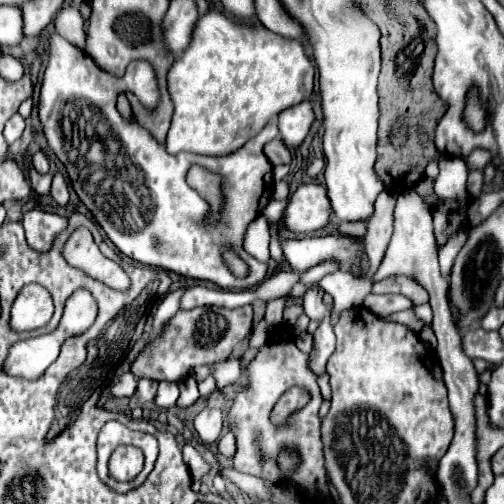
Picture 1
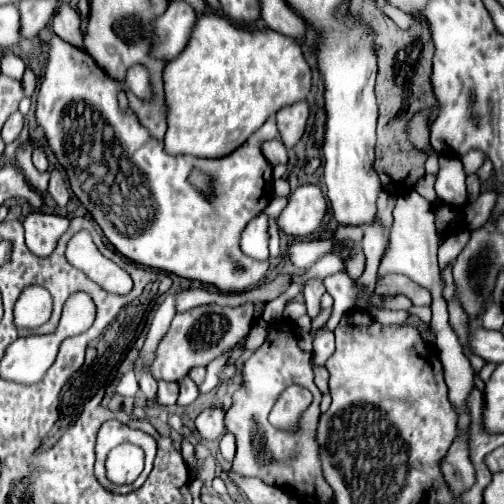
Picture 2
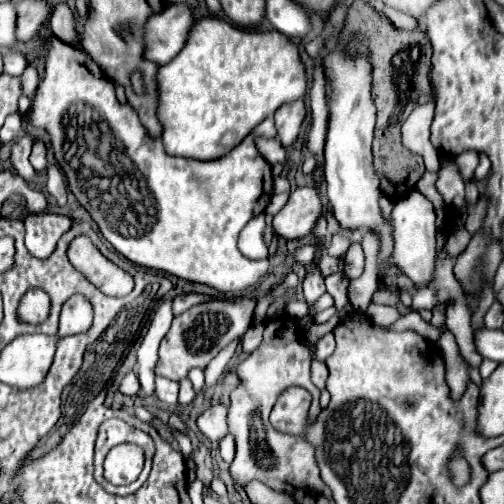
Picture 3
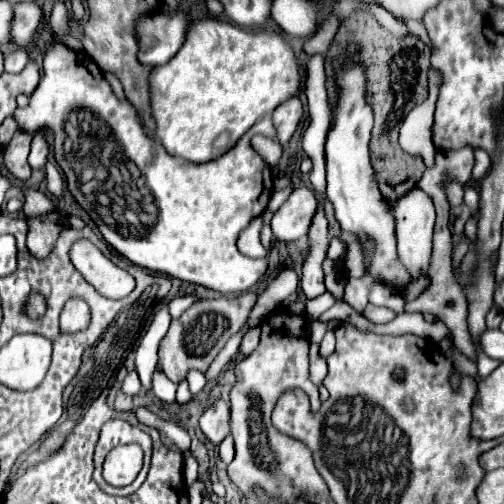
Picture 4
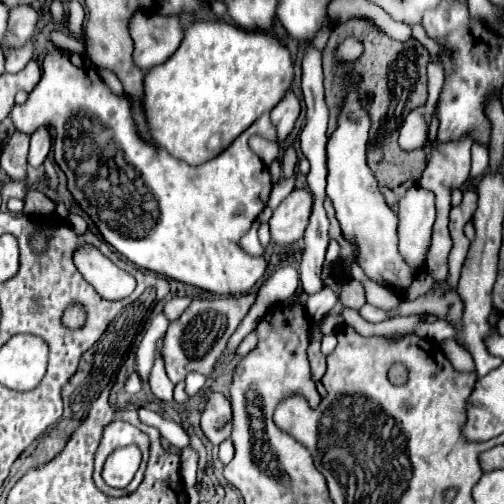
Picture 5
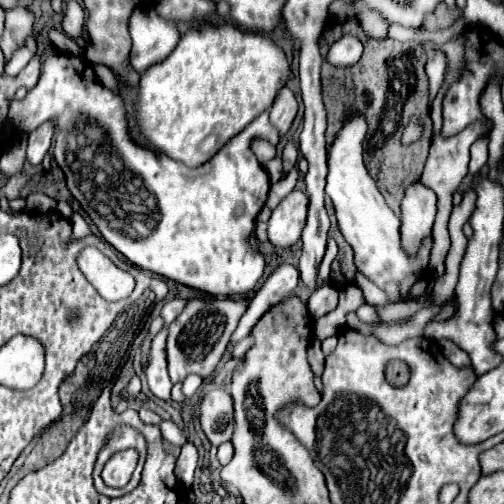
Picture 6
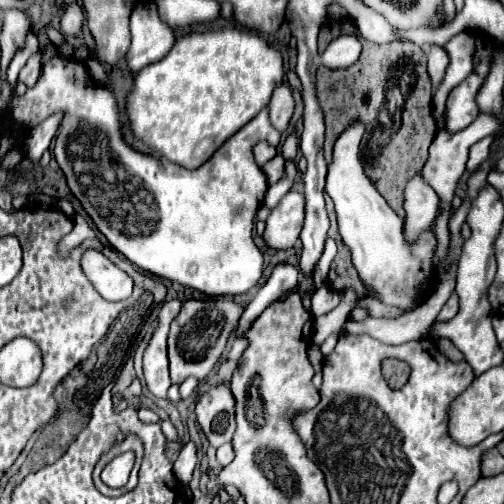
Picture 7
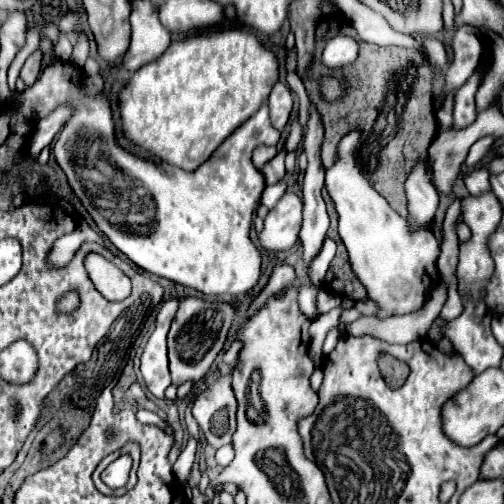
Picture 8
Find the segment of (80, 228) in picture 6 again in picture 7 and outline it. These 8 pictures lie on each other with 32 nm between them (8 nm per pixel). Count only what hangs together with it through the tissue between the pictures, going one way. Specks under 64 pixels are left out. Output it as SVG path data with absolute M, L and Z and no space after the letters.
M76 214L74 216L74 230L60 242L60 254L62 256L66 256L66 252L70 250L70 248L74 248L74 246L78 246L80 242L84 242L86 238L96 238L96 234L93 229L86 224L86 220L80 216L80 214Z

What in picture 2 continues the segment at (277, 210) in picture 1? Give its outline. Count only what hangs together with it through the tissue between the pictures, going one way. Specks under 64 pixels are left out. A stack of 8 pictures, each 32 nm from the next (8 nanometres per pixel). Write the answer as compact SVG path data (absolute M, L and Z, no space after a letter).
M272 197L272 202L268 204L268 208L264 210L264 214L268 216L268 218L278 218L283 208L288 203L288 197Z

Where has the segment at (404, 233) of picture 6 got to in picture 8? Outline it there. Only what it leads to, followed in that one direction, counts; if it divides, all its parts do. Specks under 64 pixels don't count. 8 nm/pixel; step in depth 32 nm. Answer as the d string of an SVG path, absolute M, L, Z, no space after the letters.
M428 158L414 166L412 174L406 180L406 198L408 198L408 224L412 230L426 228L438 208L438 192L430 182L430 176L426 172Z

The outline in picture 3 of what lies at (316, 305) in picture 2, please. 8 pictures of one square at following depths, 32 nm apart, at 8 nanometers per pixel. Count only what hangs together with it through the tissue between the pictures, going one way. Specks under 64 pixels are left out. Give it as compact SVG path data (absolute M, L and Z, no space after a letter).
M310 270L302 282L302 292L304 292L304 298L308 302L308 306L312 306L314 302L318 302L318 298L326 292L324 288L324 278L316 272L316 270Z

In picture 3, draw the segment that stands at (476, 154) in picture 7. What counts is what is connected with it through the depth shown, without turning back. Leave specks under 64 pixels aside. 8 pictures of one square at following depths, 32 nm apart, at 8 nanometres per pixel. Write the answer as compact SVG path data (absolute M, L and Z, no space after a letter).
M480 154L480 164L478 164L476 172L474 172L474 178L478 182L484 182L488 176L490 176L490 160L488 160L486 154Z

